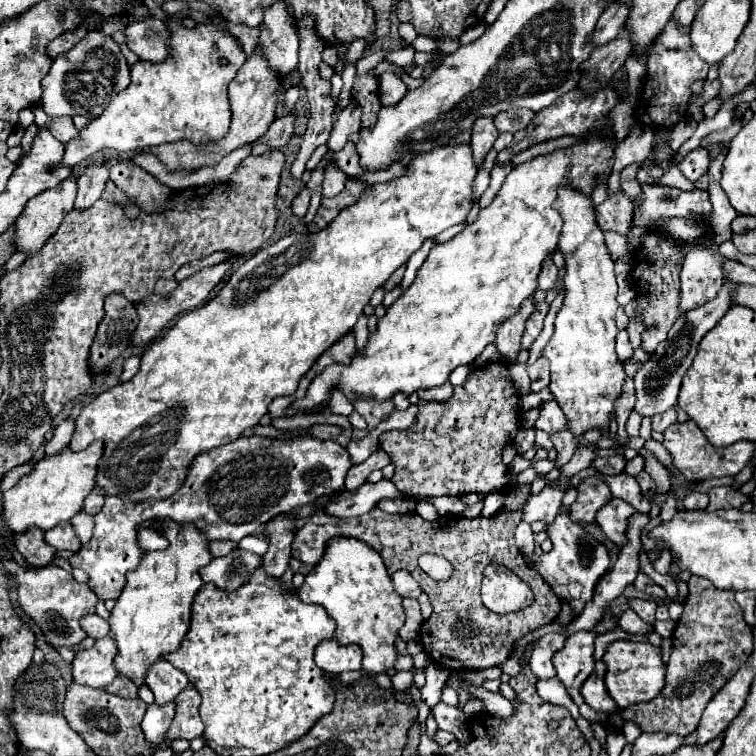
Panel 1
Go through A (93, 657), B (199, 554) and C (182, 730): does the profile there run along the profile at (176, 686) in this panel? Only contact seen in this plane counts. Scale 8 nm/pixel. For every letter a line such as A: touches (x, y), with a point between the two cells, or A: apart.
A: apart
B: touches (149, 666)
C: touches (180, 693)

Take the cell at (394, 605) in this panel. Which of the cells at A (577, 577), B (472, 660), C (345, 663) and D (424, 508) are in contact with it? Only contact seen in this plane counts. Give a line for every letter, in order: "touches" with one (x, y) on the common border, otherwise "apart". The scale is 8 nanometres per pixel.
A: apart
B: touches (358, 540)
C: touches (353, 643)
D: apart

